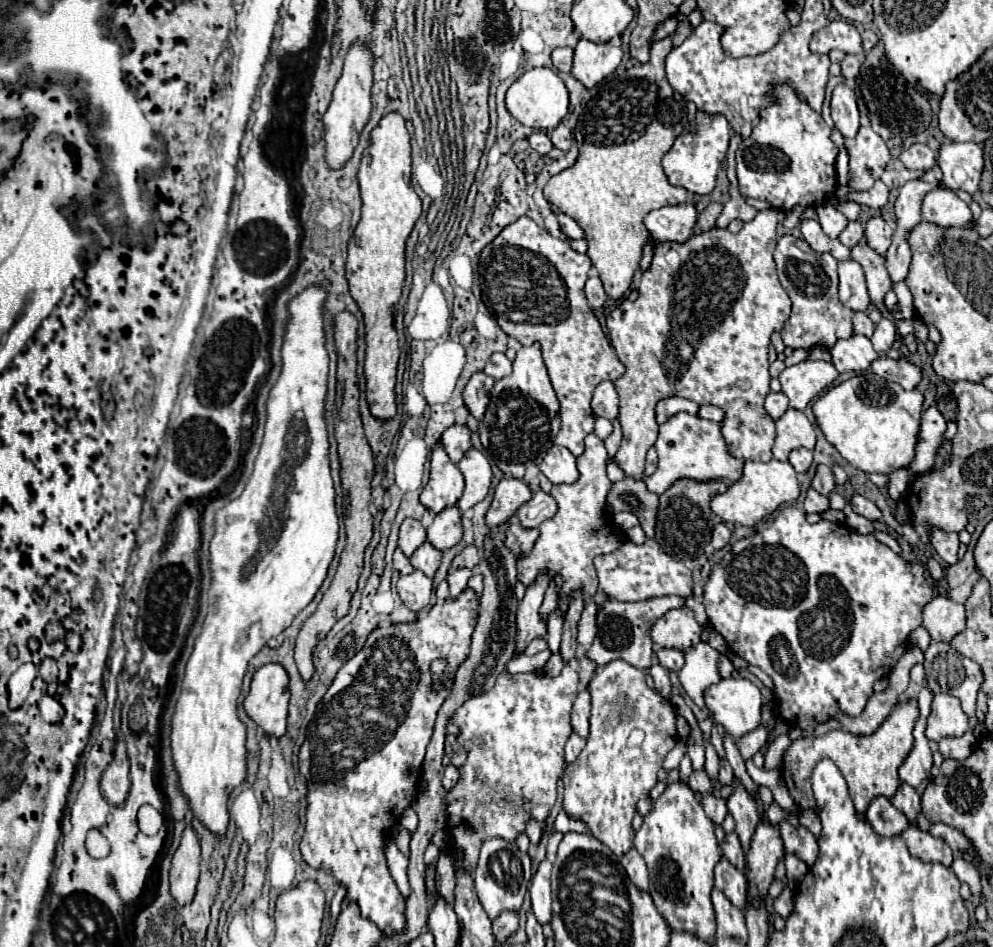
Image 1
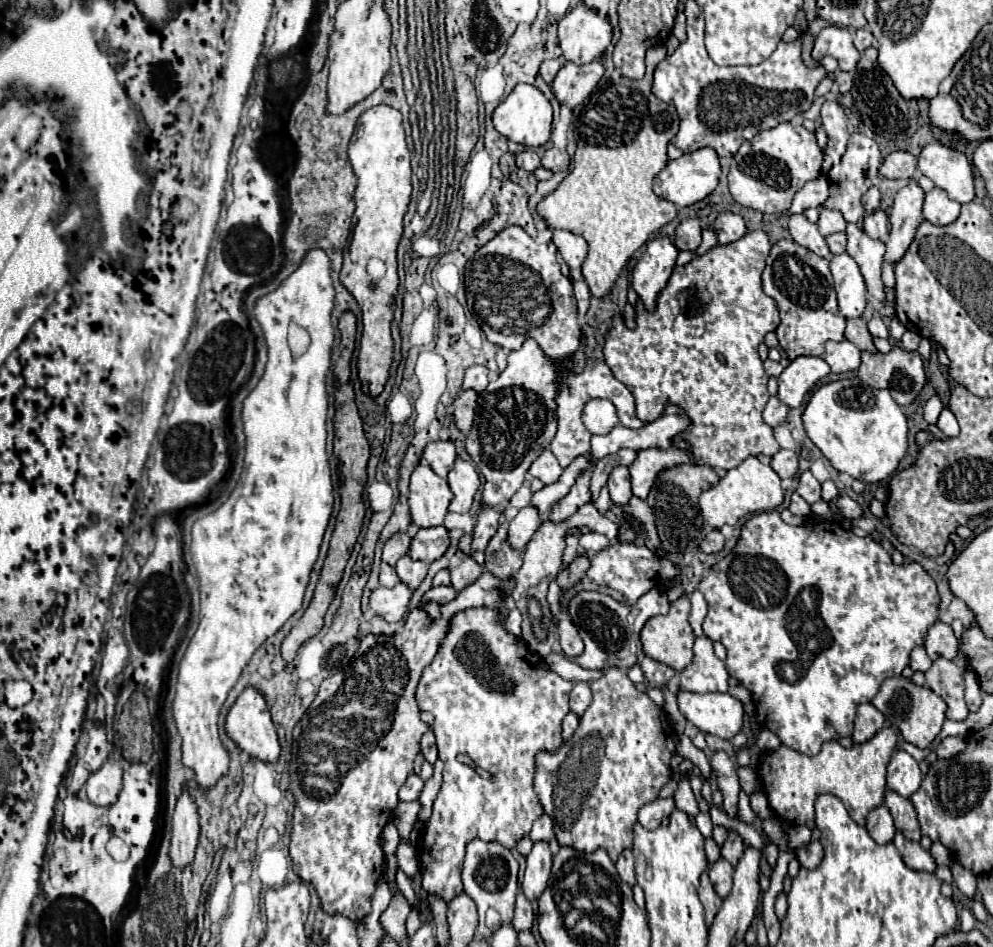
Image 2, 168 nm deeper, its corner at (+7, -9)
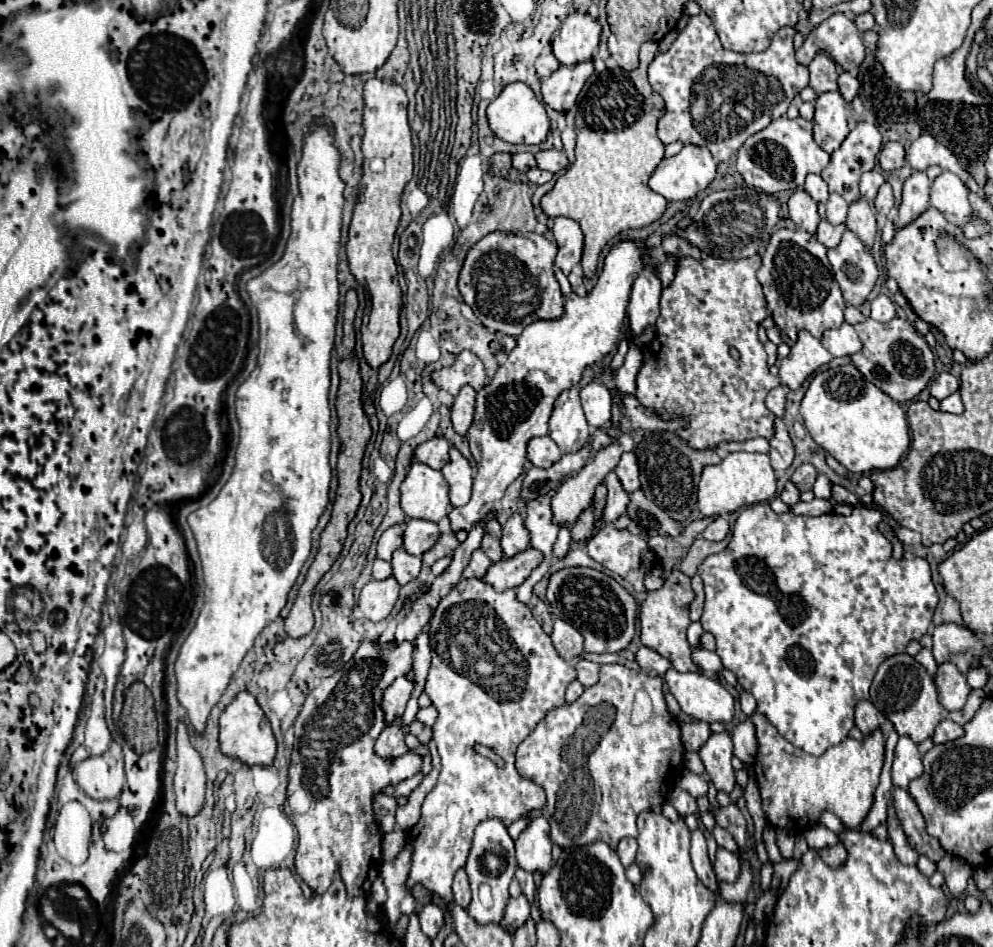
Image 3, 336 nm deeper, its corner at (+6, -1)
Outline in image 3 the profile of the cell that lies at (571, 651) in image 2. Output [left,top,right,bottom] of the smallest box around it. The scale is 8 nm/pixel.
[552,619,584,661]

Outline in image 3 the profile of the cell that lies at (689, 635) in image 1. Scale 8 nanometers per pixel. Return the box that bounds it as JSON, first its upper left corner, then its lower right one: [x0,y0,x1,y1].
[640,569,698,671]

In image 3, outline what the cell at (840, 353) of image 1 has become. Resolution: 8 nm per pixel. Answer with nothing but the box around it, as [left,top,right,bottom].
[822,323,862,357]

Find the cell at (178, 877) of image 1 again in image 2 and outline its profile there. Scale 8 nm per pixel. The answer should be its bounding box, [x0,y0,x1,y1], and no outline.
[171,785,199,867]

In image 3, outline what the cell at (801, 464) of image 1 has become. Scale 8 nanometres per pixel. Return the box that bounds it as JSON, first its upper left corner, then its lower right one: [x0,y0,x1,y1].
[770,419,794,469]

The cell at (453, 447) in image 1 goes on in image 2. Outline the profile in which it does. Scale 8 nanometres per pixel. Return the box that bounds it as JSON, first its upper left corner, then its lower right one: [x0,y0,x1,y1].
[423,441,457,477]

